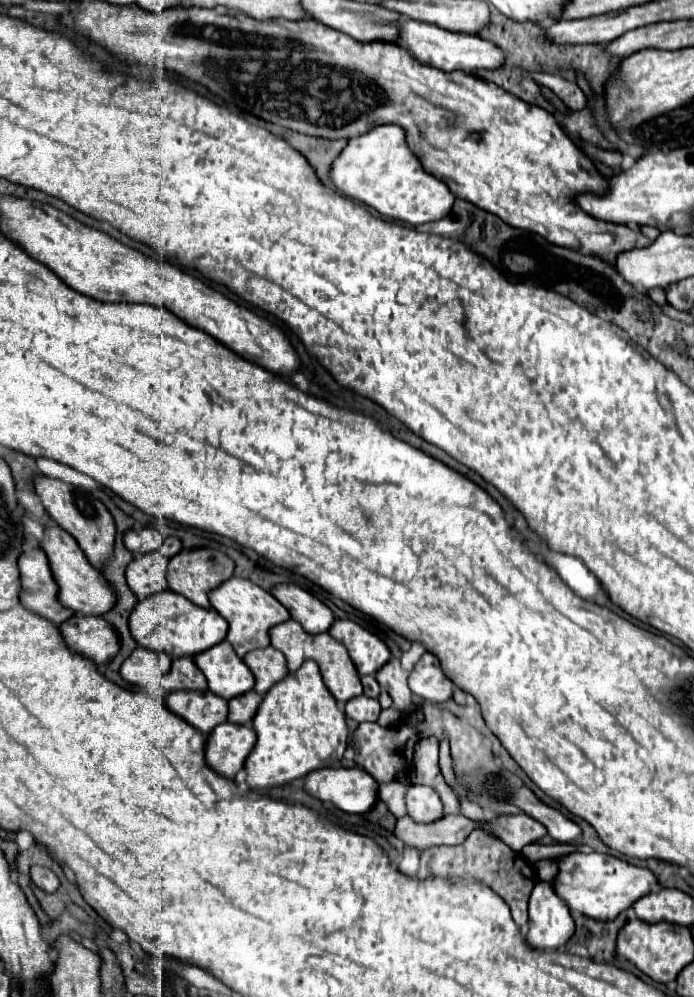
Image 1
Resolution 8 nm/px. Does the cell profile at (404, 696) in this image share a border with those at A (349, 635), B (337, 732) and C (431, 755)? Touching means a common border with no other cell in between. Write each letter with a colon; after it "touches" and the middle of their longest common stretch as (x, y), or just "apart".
A: touches (382, 665)
B: apart
C: apart

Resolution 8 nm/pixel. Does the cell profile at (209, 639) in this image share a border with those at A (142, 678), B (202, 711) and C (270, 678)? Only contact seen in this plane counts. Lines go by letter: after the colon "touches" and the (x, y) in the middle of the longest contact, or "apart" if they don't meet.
A: touches (156, 651)
B: apart
C: apart

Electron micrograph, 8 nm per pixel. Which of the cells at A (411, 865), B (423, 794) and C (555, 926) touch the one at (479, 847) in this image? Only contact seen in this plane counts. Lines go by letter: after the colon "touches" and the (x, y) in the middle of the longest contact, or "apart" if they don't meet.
A: touches (419, 863)
B: apart
C: touches (527, 907)

